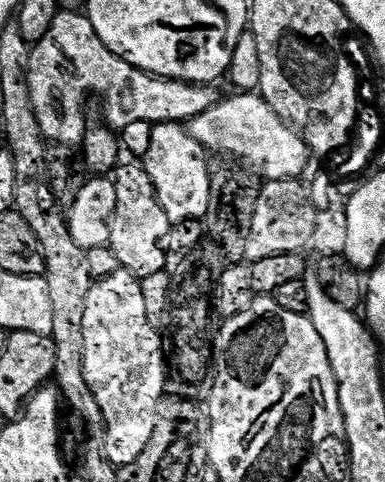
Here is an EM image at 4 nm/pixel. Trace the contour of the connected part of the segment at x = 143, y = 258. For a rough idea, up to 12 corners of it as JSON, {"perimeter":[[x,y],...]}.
{"perimeter":[[141,163],[114,169],[108,247],[139,278],[167,267],[172,225]]}

